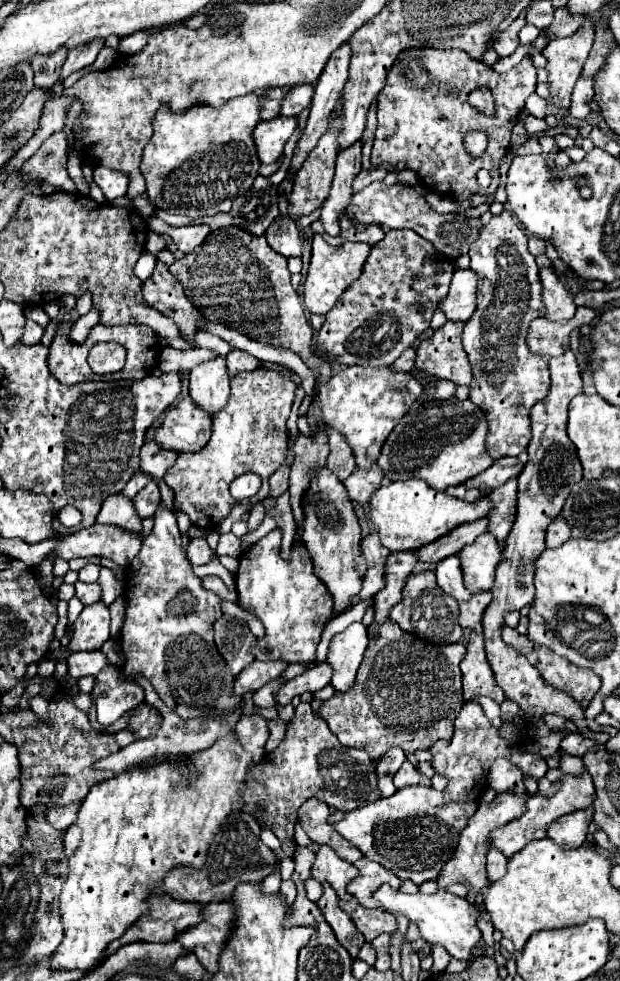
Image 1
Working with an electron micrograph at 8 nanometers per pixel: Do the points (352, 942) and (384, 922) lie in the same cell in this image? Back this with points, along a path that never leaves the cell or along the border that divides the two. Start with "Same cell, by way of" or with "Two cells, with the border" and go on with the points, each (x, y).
Two cells, with the border (341, 900), (339, 902), (340, 907), (349, 912), (359, 932), (362, 932), (362, 935), (365, 937), (365, 942)

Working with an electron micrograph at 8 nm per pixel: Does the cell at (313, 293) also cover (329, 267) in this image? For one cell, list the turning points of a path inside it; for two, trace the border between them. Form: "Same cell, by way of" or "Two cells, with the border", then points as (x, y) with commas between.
Same cell, by way of (325, 281)

